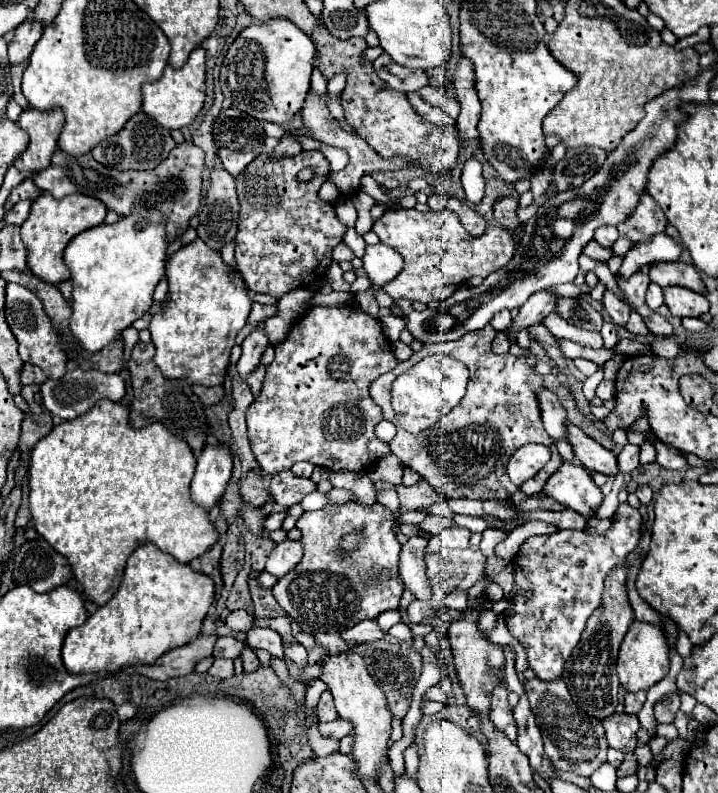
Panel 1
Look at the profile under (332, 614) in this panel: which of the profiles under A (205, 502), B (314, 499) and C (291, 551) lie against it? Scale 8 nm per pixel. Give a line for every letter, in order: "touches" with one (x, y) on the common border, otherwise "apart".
A: apart
B: touches (317, 509)
C: touches (297, 563)

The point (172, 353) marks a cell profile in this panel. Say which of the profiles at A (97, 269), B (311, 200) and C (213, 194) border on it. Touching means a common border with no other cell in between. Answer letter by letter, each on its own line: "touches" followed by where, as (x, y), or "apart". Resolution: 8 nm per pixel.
A: touches (165, 266)
B: touches (243, 282)
C: touches (208, 246)

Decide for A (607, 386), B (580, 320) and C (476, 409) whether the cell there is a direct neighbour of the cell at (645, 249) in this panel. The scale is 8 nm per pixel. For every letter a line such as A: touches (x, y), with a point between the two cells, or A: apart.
A: apart
B: apart
C: apart

